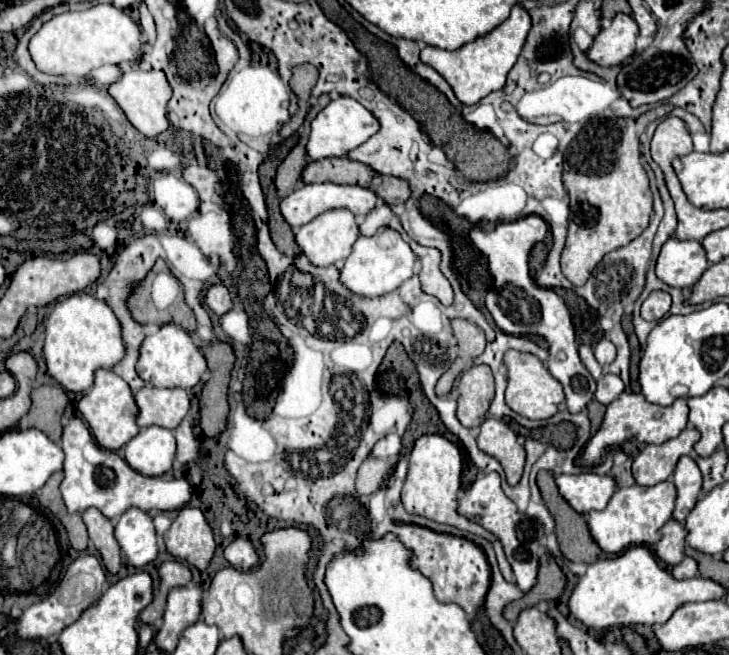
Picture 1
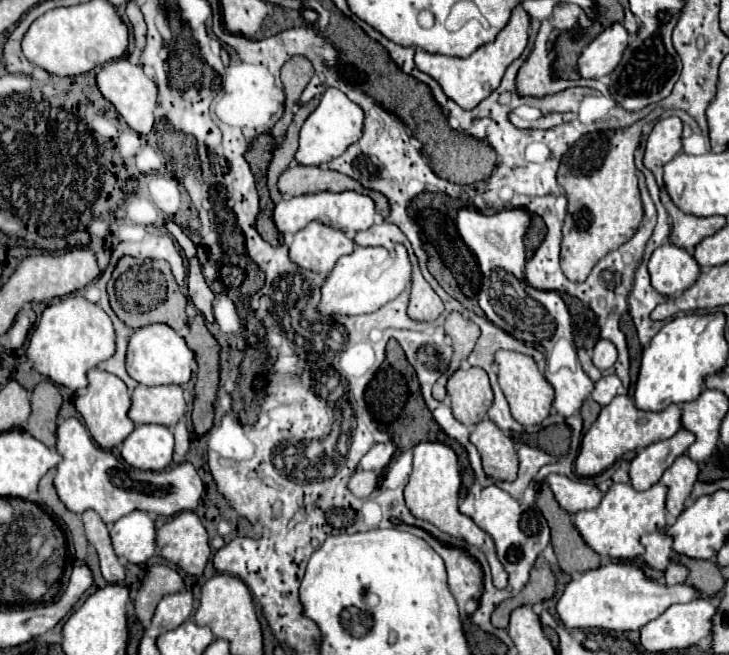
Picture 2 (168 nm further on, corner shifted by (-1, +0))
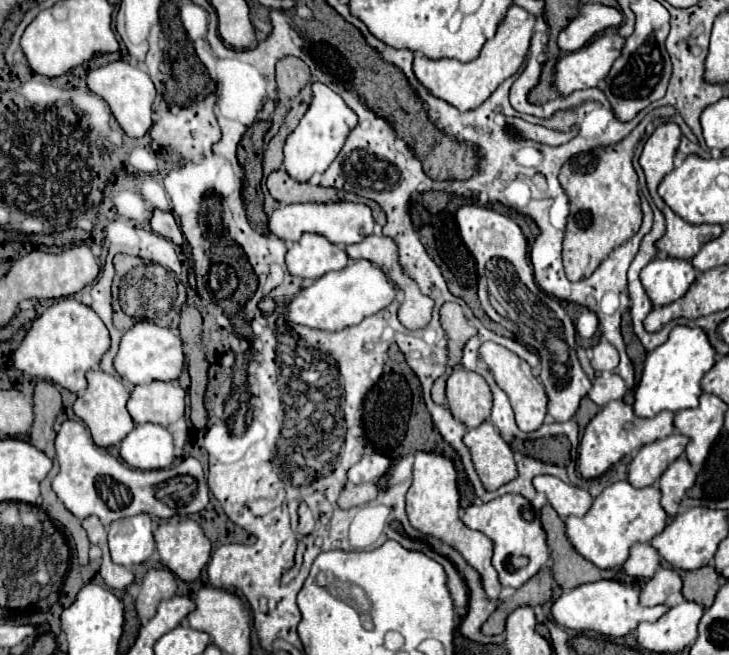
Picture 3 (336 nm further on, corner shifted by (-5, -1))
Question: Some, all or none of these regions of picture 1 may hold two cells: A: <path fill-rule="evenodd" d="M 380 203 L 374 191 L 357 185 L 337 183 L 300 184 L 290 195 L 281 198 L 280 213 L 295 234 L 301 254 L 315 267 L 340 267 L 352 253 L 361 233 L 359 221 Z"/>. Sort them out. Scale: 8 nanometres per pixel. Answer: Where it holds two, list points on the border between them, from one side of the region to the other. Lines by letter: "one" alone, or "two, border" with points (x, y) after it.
A: two, border (358, 219), (349, 210), (331, 208), (321, 212), (294, 231)

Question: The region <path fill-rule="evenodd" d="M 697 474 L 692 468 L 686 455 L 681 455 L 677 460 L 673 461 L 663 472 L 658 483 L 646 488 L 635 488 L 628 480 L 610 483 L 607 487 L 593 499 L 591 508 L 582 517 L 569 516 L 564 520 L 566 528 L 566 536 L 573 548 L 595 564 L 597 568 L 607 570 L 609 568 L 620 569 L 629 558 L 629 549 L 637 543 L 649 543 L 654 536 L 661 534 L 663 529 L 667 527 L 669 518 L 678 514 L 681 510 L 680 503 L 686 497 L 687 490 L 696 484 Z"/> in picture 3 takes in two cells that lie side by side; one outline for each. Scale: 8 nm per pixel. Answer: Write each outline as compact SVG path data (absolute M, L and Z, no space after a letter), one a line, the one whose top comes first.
M686 455L673 461L659 478L657 487L661 492L660 503L669 518L681 510L680 503L686 497L687 490L696 484L697 474Z
M628 480L610 483L607 487L593 499L591 508L582 517L569 516L564 520L566 536L573 548L595 564L597 568L607 570L609 568L620 569L629 558L629 549L637 543L649 543L654 536L661 534L667 527L669 517L660 503L661 492L657 484L647 486L646 488L635 488Z

